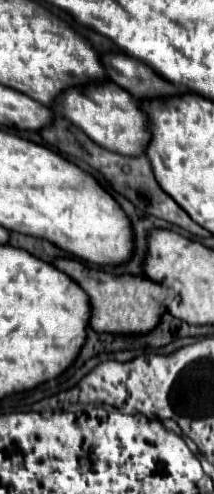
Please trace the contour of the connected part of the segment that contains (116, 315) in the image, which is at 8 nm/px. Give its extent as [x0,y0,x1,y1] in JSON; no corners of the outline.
[54,259,166,335]

